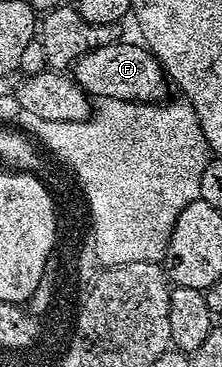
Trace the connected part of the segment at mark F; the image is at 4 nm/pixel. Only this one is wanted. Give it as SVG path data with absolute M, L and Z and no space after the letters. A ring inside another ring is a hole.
M122 39L83 55L73 65L71 70L73 80L77 81L79 87L83 87L93 99L164 102L170 96L171 82L161 65L161 60L144 44L136 44L132 45L128 39Z

